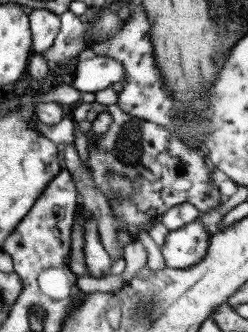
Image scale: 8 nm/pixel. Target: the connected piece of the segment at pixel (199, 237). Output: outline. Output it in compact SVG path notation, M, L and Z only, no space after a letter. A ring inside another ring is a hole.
M201 219L169 231L162 245L161 253L169 268L191 268L208 254L211 233L201 223Z

